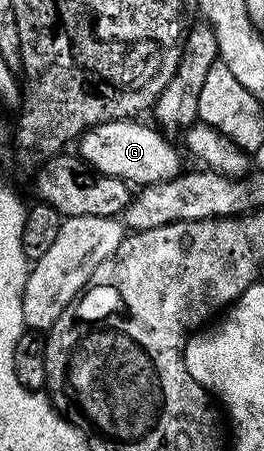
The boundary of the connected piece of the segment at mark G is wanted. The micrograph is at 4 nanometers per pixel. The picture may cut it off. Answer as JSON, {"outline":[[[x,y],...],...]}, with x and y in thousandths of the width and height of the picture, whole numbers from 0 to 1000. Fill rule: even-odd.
{"outline":[[[504,259],[470,268],[424,264],[341,282],[303,302],[303,341],[330,348],[337,368],[375,384],[470,397],[492,410],[553,410],[663,395],[689,377],[667,330],[606,299],[614,293],[591,279],[561,282],[557,275],[515,273],[511,266]]]}

